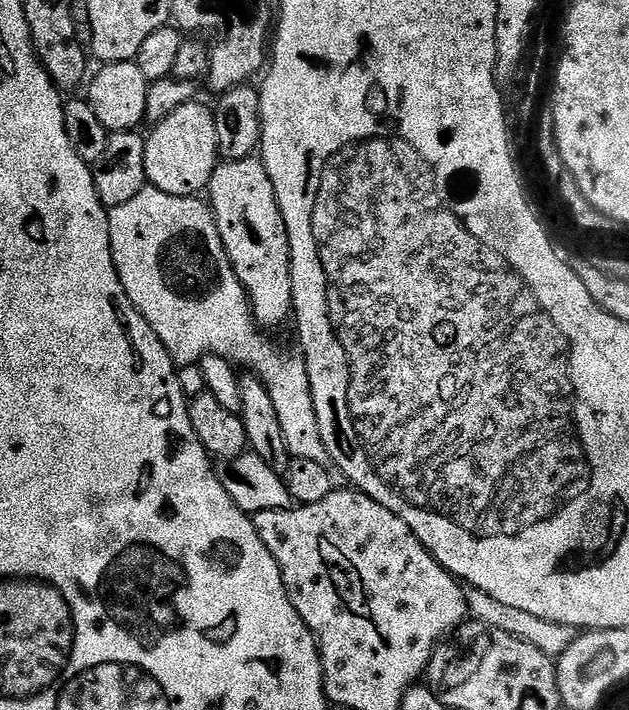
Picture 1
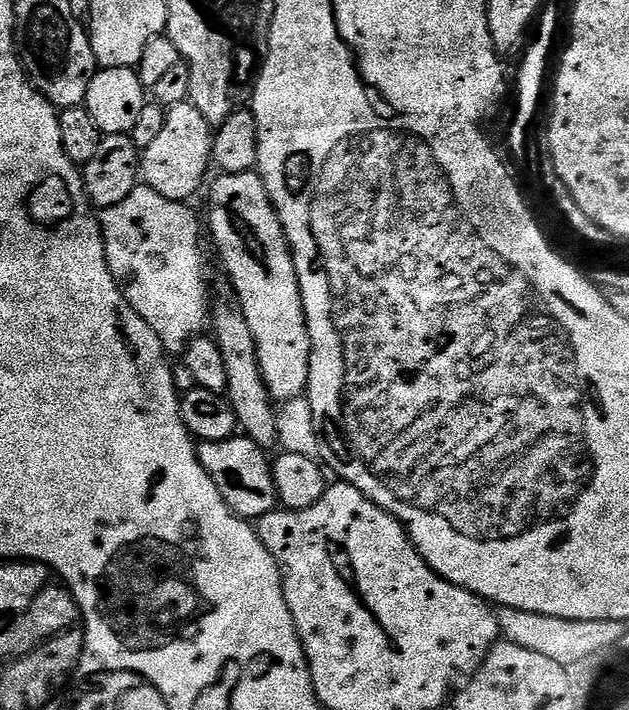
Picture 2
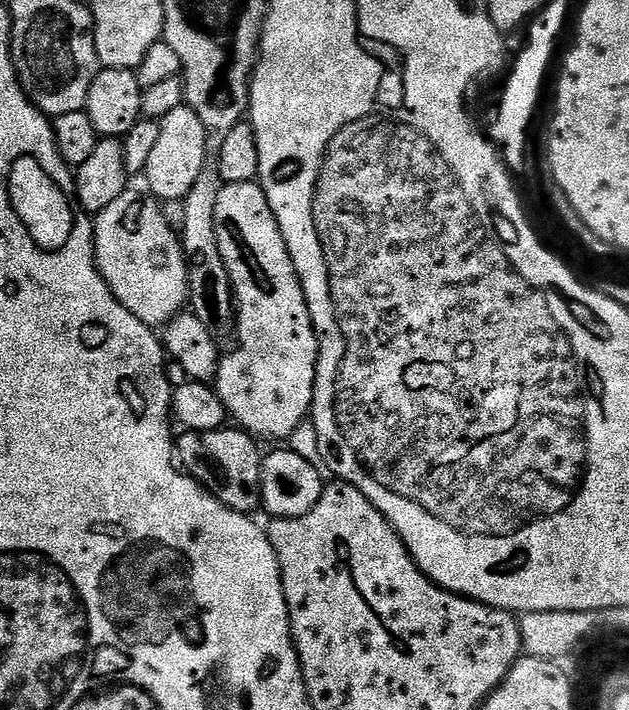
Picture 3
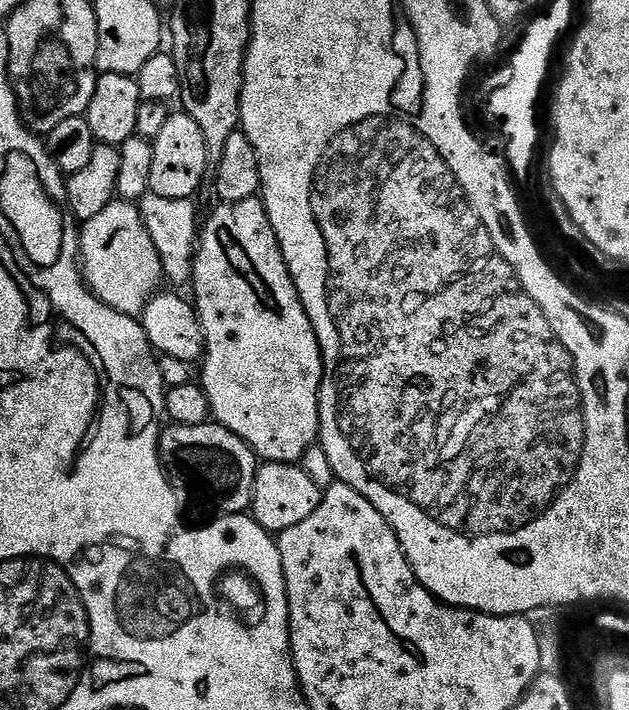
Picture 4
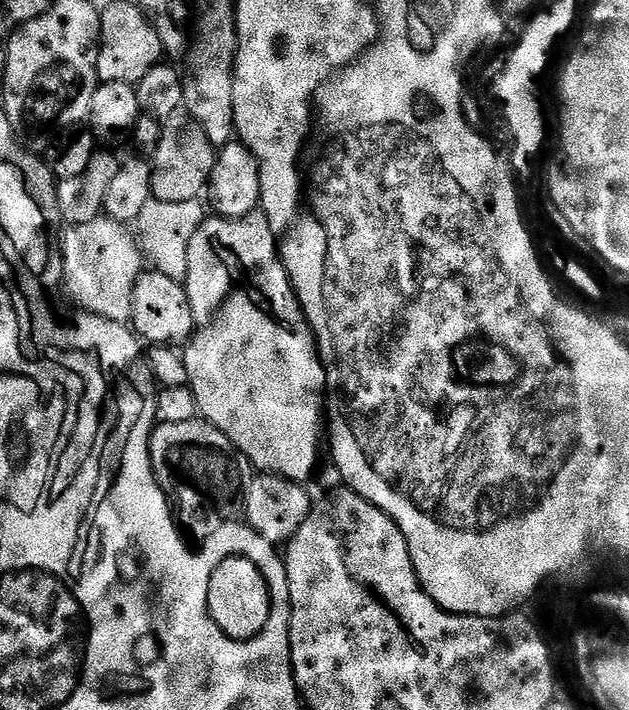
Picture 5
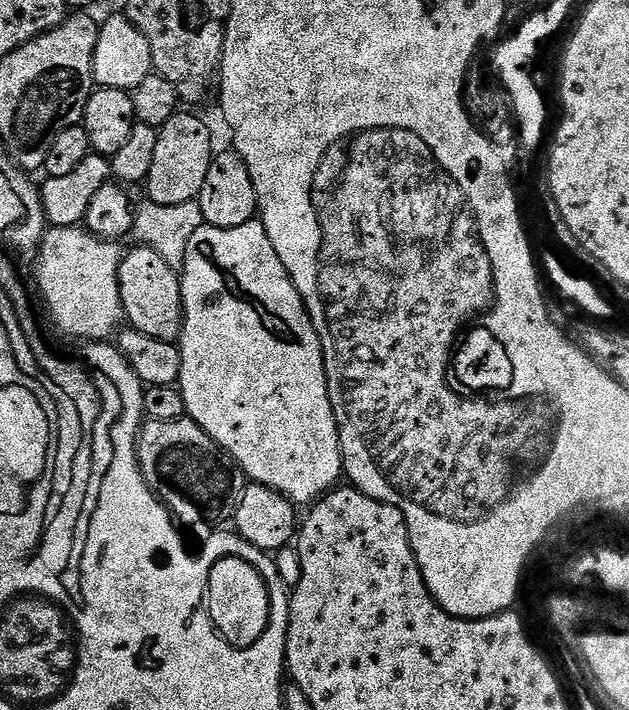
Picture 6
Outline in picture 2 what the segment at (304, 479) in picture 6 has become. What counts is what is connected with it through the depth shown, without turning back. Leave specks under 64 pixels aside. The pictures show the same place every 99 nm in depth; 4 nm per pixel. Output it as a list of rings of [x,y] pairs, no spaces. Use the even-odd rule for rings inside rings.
[[[259,171],[243,172],[242,174],[230,174],[229,172],[217,175],[217,180],[212,184],[212,193],[208,196],[208,220],[206,216],[206,224],[212,227],[212,240],[216,243],[216,248],[220,251],[220,260],[224,263],[227,279],[232,281],[232,289],[238,294],[238,298],[242,302],[242,310],[246,314],[246,322],[250,322],[250,334],[254,334],[254,342],[258,350],[258,362],[262,370],[262,378],[268,387],[268,395],[273,401],[283,402],[285,400],[299,400],[305,395],[308,387],[308,375],[310,374],[310,354],[312,353],[312,343],[310,342],[310,334],[306,326],[306,314],[302,306],[302,294],[300,293],[300,283],[298,282],[298,274],[296,267],[292,261],[292,250],[288,246],[288,239],[284,233],[284,227],[280,221],[280,216],[276,212],[276,208],[272,205],[272,200],[268,197],[268,191],[264,185],[264,180],[260,176]]]

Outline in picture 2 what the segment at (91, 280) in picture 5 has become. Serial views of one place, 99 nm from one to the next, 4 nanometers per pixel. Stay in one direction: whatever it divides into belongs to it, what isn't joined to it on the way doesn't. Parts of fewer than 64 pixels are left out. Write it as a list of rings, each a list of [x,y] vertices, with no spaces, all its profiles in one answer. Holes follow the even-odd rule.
[[[138,186],[118,206],[99,213],[100,232],[104,236],[106,262],[112,276],[124,291],[126,302],[158,334],[164,351],[183,353],[188,343],[201,335],[210,324],[210,276],[204,273],[204,252],[200,249],[202,220],[188,209],[187,203],[162,198],[154,189]]]

